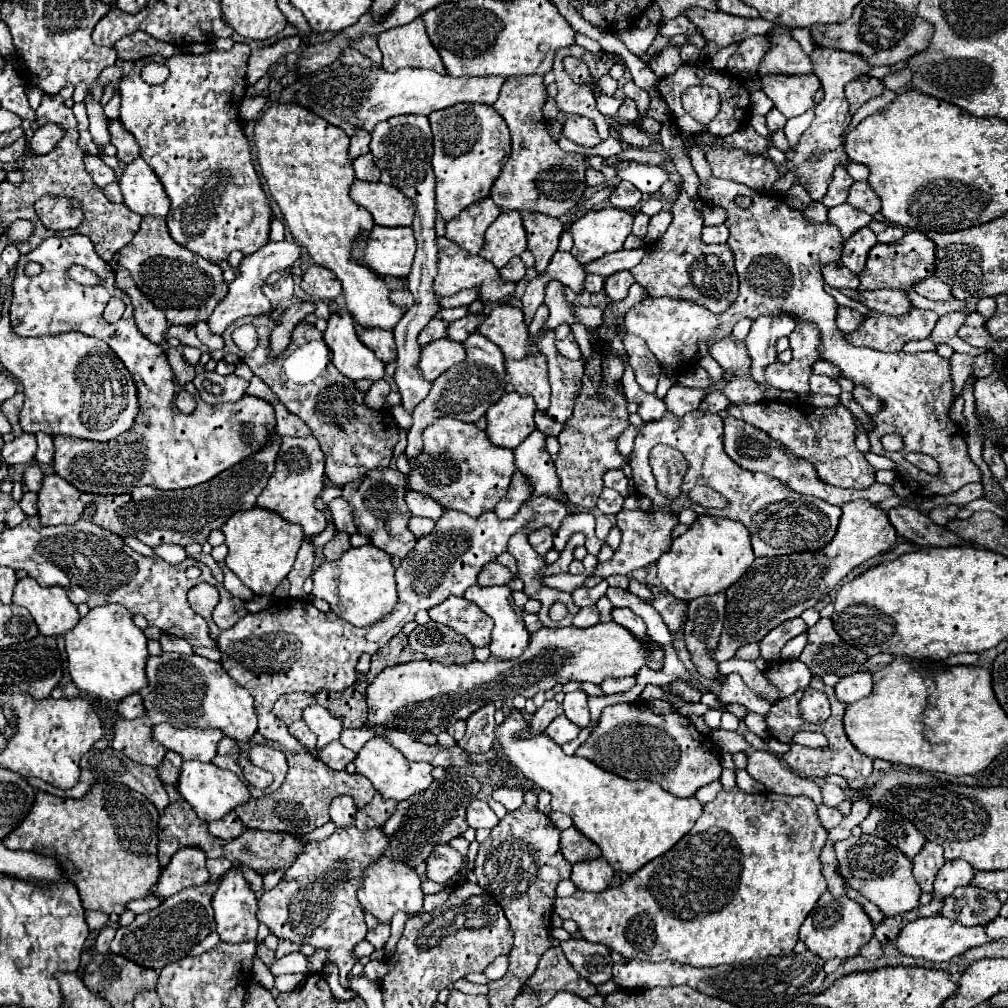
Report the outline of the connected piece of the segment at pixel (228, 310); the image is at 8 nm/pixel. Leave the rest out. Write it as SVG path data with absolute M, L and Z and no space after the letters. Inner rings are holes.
M268 242L266 246L262 246L260 250L256 250L254 254L248 254L242 258L240 262L240 274L230 282L230 290L226 294L226 298L216 306L214 314L208 318L208 324L210 324L210 330L214 334L222 334L232 322L236 322L238 318L244 318L244 316L264 316L272 310L272 304L266 300L264 294L260 294L260 288L266 284L266 278L276 272L276 270L282 270L286 266L292 266L292 262L298 258L300 254L300 246L294 244L294 242Z

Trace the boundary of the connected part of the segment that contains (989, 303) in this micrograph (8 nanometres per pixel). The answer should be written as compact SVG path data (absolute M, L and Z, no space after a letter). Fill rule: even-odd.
M993 297L981 298L976 307L976 311L984 316L986 322L993 316L995 310L996 300Z

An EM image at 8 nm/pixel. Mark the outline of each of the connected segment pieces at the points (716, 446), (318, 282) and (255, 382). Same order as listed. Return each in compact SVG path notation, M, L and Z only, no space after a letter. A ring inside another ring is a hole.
M698 410L686 414L684 418L678 418L666 412L662 420L642 424L638 428L638 436L634 440L634 450L630 460L636 492L640 496L650 498L652 508L670 508L674 514L684 508L690 508L696 514L716 514L716 516L742 522L750 532L752 548L756 556L782 556L782 554L794 554L804 550L818 550L824 544L828 544L836 534L836 526L842 516L842 510L816 496L804 496L804 494L792 492L788 490L788 486L780 484L776 478L770 478L766 474L752 474L748 470L740 470L740 466L732 462L722 448L722 430L724 430L722 426L724 422L718 414L702 414ZM656 444L670 444L672 448L678 448L688 460L688 474L684 476L682 494L676 502L666 500L656 490L656 478L648 464L648 454ZM696 484L710 486L722 496L726 496L728 506L722 510L710 508L710 512L706 512L704 506L694 504L686 494Z
M318 264L310 266L304 272L300 286L302 286L302 290L306 294L310 294L316 300L334 300L342 292L340 280L334 276L334 272L326 270L326 268L318 266Z
M253 376L250 380L250 386L248 386L248 394L250 396L258 396L258 398L264 398L268 400L270 404L276 402L276 394L262 382L262 380L256 376Z

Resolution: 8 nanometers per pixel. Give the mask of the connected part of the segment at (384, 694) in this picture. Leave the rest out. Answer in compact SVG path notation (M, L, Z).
M600 622L590 628L540 628L530 636L530 646L526 648L524 656L510 660L510 662L500 662L488 658L488 662L478 662L474 660L472 664L464 666L444 666L440 662L432 660L422 660L422 662L406 662L398 666L384 668L366 688L366 706L368 706L368 724L392 724L394 728L420 736L424 732L438 734L448 728L448 724L454 724L462 716L470 716L476 712L480 706L486 702L498 702L498 700L508 700L514 698L516 694L522 694L524 698L532 698L538 692L546 692L554 688L558 682L594 682L602 684L606 678L626 678L626 676L636 676L642 666L646 666L650 660L654 662L664 662L664 648L654 642L654 640L638 640L632 632L622 628L616 622Z

